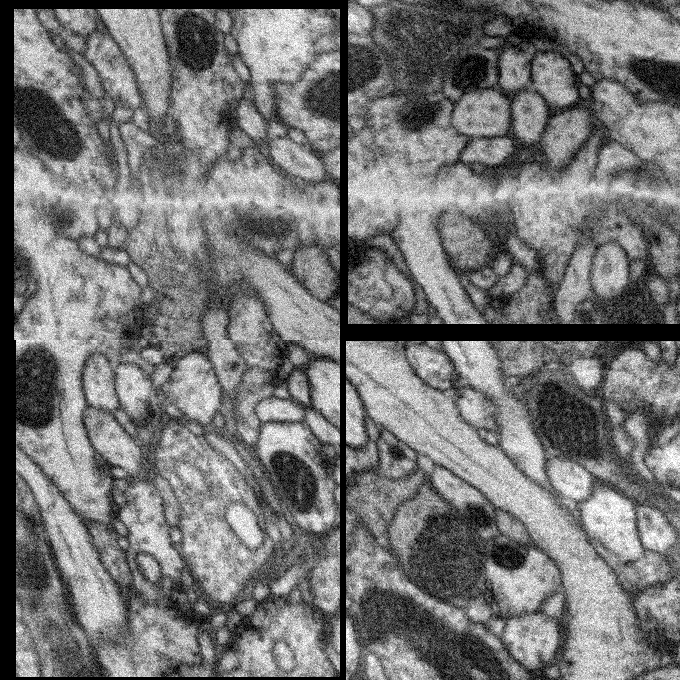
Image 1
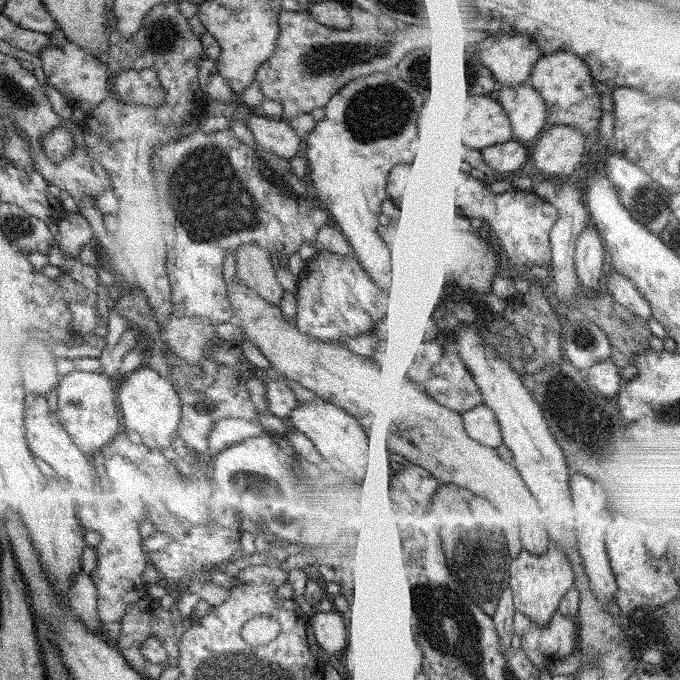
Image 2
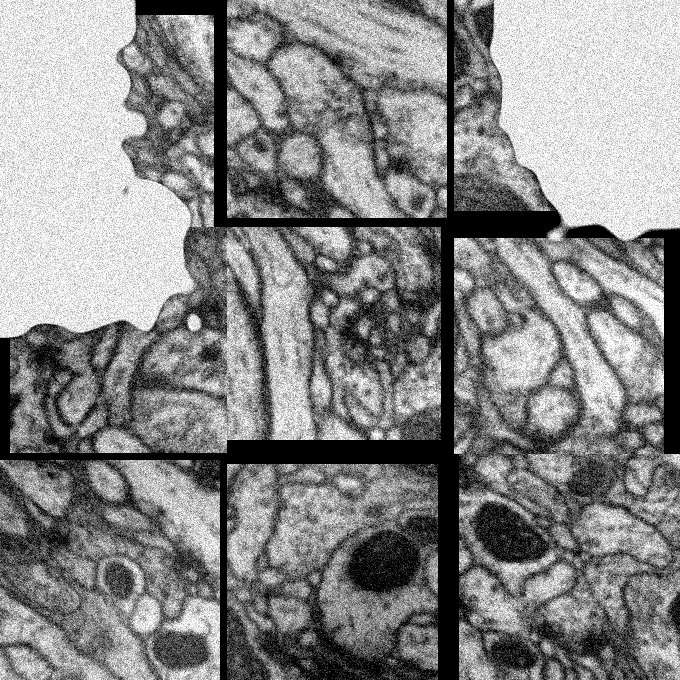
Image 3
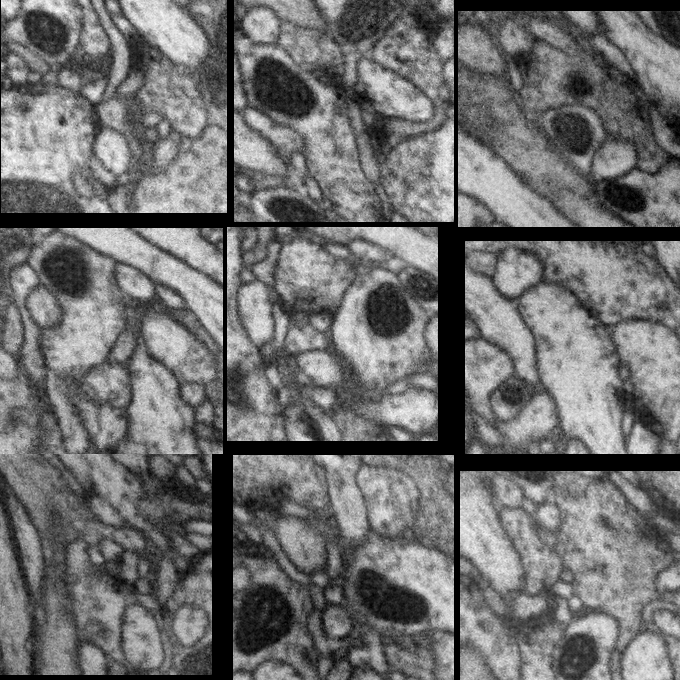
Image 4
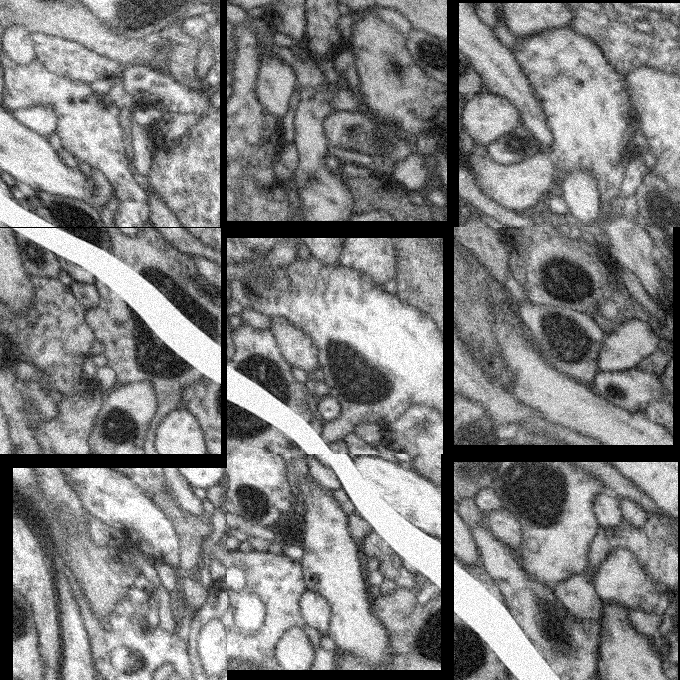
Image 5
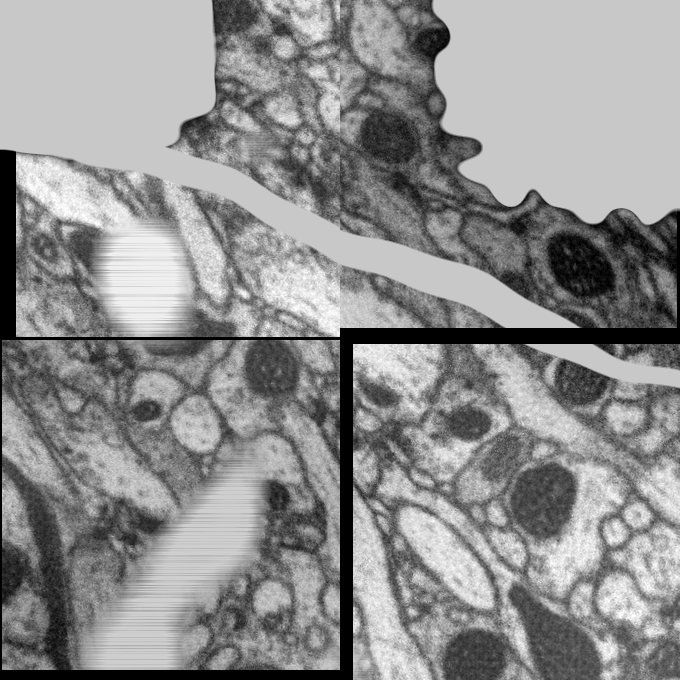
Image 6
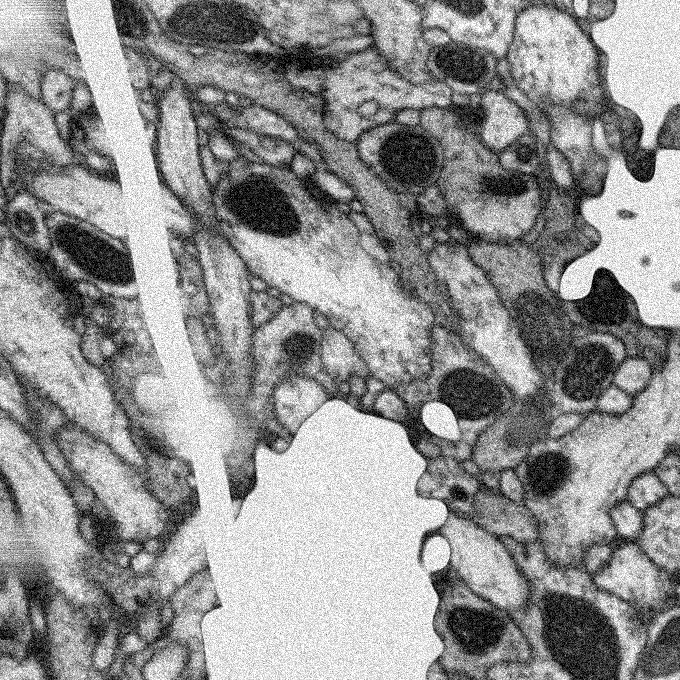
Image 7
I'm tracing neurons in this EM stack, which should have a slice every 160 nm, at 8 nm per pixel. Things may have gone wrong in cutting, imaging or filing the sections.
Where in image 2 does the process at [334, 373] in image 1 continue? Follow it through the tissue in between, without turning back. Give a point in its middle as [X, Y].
[339, 436]

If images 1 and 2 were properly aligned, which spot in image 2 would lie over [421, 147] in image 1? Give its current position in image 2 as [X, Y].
[383, 150]

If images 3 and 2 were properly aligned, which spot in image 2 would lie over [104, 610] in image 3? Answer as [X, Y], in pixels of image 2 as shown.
[565, 372]

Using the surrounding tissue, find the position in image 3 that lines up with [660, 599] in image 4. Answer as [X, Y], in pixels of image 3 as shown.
[186, 145]

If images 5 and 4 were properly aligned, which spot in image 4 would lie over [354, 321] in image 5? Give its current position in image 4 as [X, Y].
[371, 545]

